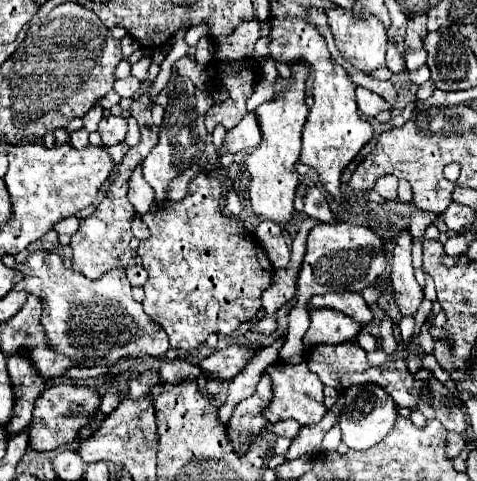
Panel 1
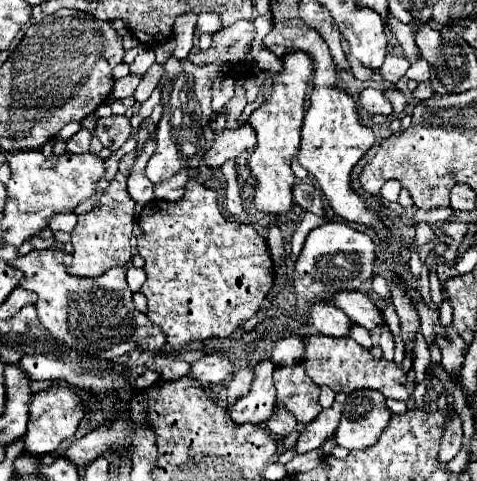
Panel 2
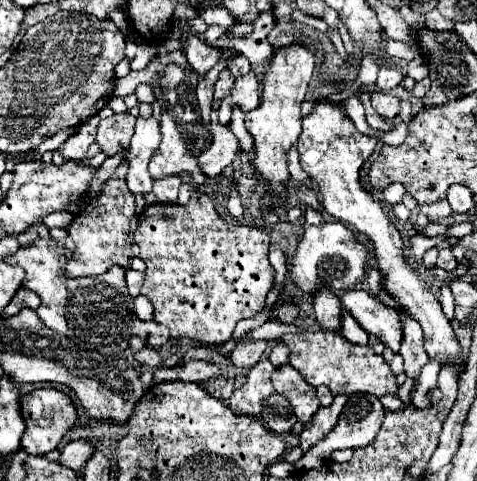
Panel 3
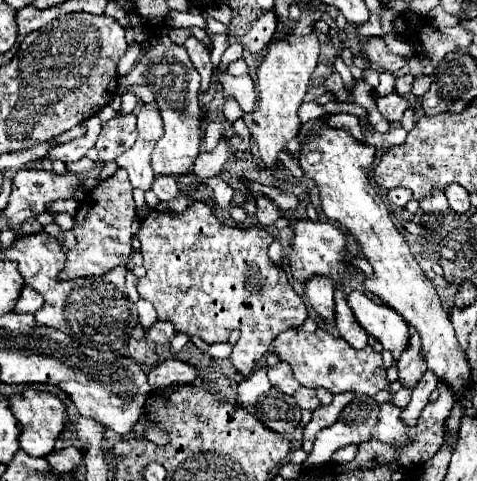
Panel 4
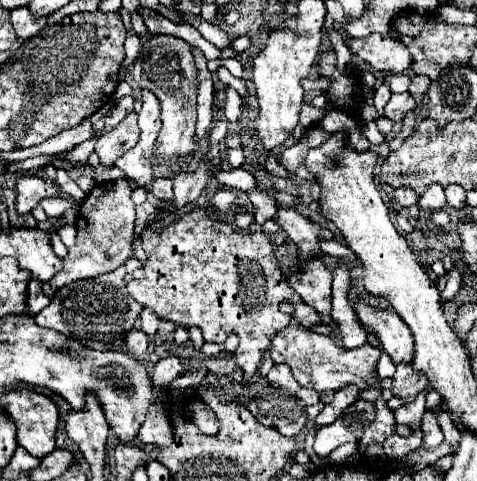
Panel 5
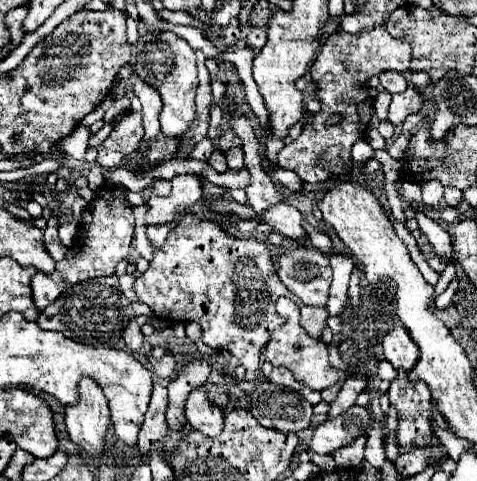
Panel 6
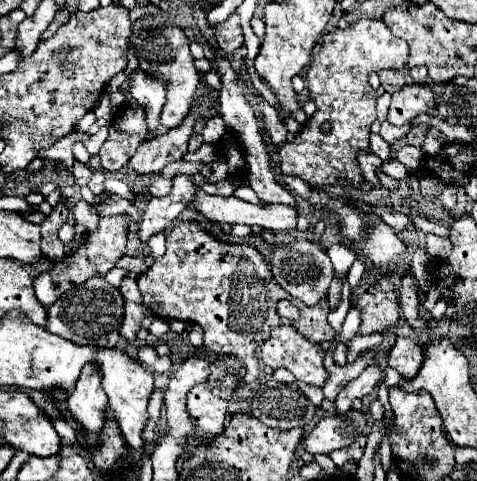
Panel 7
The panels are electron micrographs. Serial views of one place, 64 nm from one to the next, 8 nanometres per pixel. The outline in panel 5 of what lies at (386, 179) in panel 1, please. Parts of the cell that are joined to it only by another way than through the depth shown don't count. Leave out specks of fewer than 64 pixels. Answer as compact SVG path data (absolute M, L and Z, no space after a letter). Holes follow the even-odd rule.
M404 186L396 188L396 190L392 192L392 198L394 198L394 202L396 202L398 206L414 206L414 204L418 204L418 200L420 200L420 196L418 196L412 188L404 188Z

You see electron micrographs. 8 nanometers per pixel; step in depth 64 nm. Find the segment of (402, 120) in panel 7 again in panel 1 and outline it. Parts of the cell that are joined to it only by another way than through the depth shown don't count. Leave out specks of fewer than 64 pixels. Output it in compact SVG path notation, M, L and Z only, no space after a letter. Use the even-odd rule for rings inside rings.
M362 86L356 88L356 104L364 116L376 116L384 110L392 110L392 106L386 100L382 100L382 96L378 96L376 92L370 92Z

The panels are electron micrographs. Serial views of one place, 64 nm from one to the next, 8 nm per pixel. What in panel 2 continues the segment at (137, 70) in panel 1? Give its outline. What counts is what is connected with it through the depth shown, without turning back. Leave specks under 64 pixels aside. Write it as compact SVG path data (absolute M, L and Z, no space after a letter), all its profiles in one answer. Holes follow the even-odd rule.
M141 45L135 60L129 65L131 74L145 74L155 63L155 52L153 49Z

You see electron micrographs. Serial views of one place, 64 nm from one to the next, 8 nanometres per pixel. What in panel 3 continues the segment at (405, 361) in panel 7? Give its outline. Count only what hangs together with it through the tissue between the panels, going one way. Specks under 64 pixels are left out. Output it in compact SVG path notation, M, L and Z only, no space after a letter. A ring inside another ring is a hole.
M350 290L340 300L368 334L376 336L384 346L398 354L402 342L402 322L394 308L382 304L364 290Z

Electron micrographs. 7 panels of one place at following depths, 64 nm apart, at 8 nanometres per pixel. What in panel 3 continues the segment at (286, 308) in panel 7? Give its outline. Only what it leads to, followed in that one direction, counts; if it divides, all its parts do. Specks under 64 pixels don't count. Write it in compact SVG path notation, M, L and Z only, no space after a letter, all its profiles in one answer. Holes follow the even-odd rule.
M304 332L304 334L288 334L280 338L282 344L290 348L288 360L290 366L296 368L302 378L312 384L314 388L318 386L328 386L330 392L336 394L374 394L374 396L384 396L384 394L396 394L398 384L396 376L390 372L390 366L384 362L382 356L376 356L370 346L356 346L342 338L338 332Z

